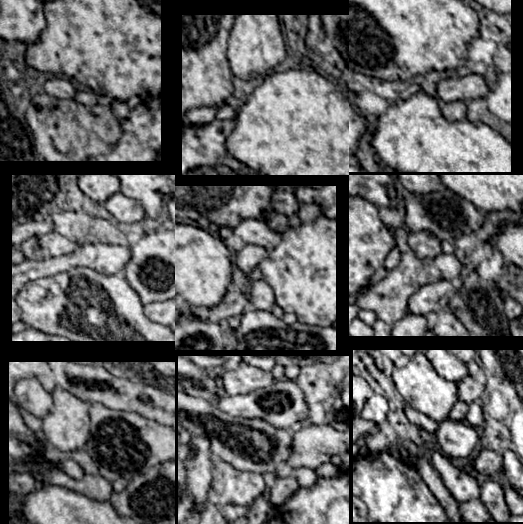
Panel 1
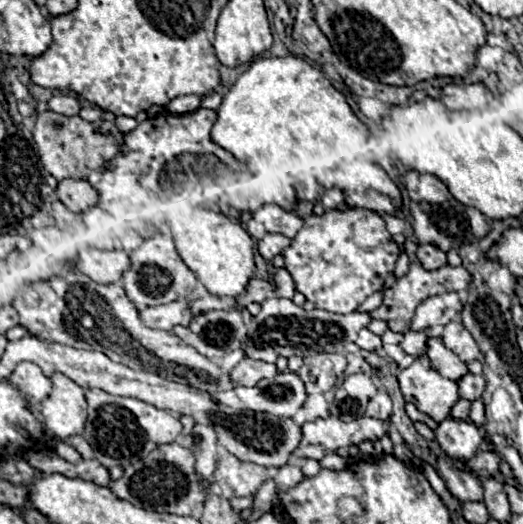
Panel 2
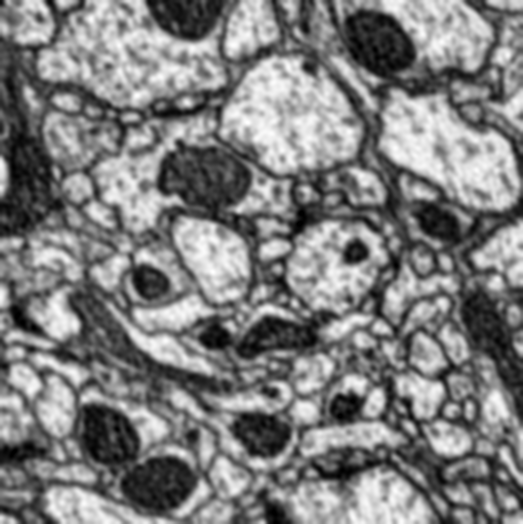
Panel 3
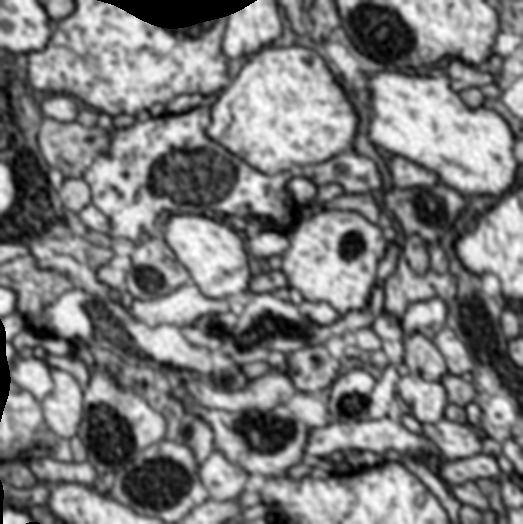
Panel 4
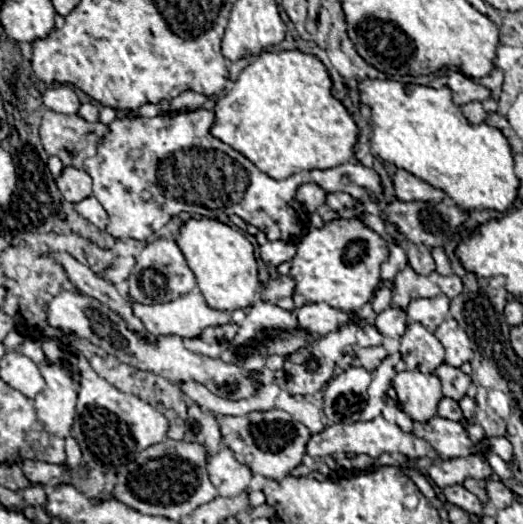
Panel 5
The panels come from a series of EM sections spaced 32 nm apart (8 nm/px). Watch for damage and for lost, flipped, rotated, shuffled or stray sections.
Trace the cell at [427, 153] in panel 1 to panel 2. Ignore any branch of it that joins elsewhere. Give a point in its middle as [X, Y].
[486, 165]

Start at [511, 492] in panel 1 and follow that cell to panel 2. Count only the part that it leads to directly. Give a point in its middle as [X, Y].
[520, 503]

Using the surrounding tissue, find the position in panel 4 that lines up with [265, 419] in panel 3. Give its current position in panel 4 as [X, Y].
[264, 416]

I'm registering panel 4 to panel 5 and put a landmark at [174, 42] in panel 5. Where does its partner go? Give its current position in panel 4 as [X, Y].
[174, 43]

